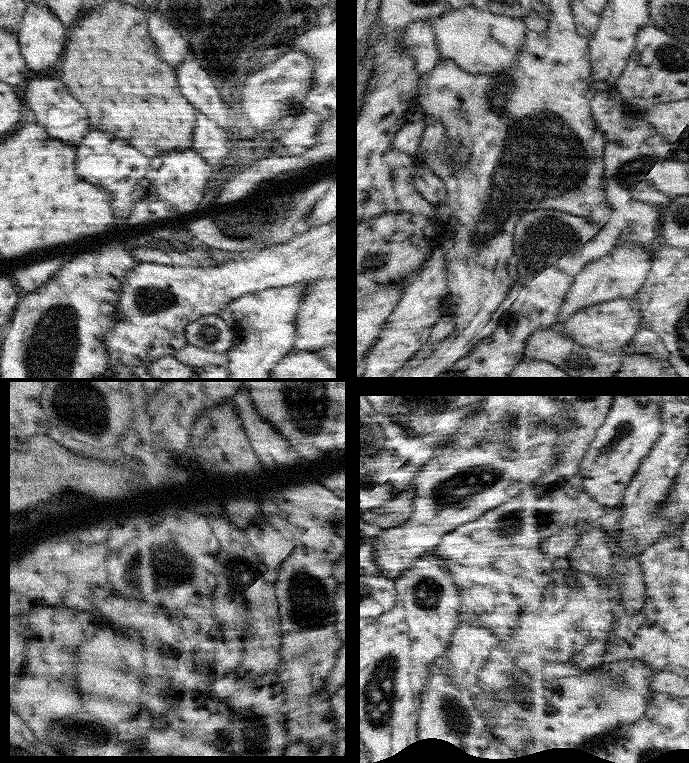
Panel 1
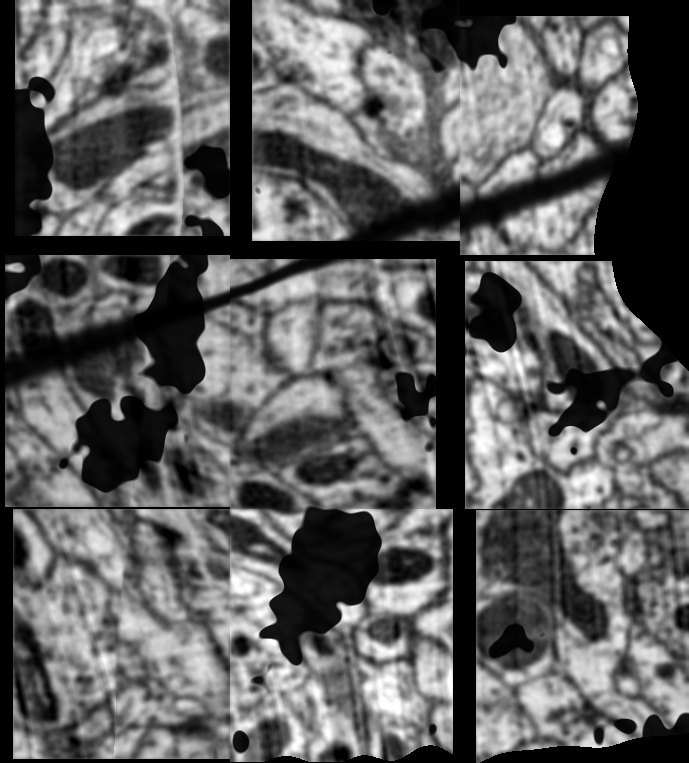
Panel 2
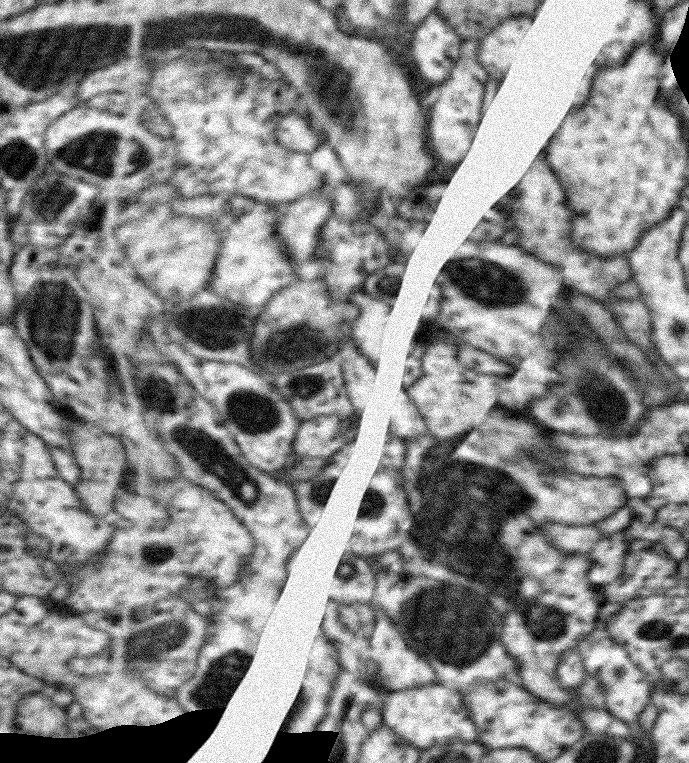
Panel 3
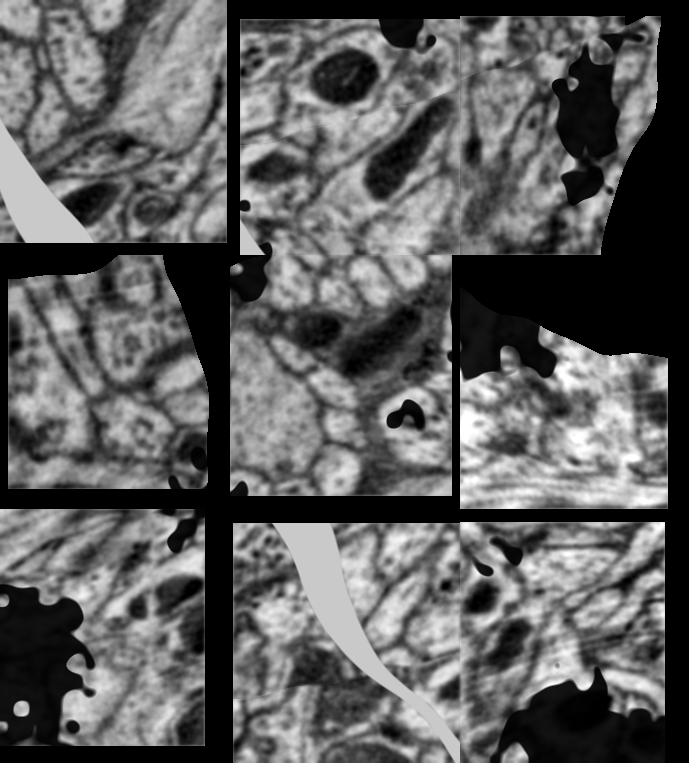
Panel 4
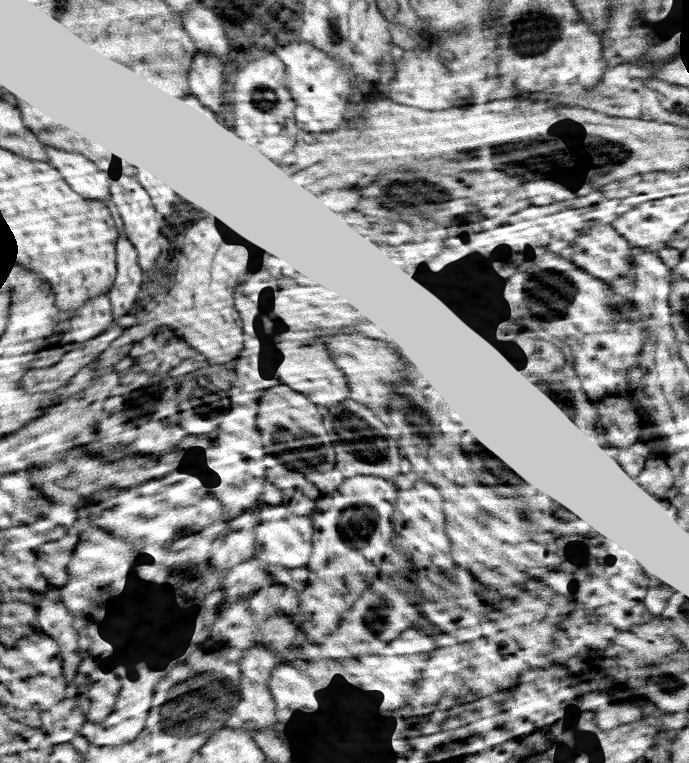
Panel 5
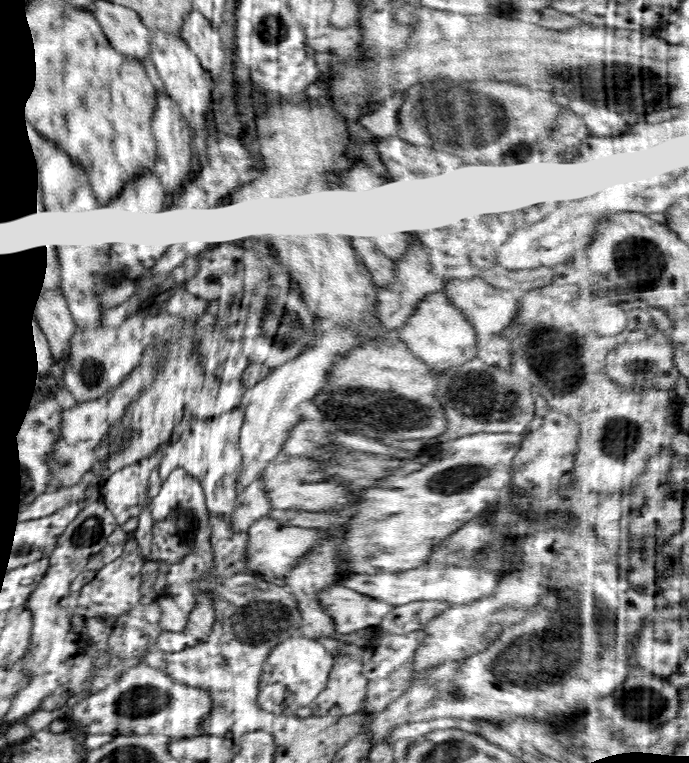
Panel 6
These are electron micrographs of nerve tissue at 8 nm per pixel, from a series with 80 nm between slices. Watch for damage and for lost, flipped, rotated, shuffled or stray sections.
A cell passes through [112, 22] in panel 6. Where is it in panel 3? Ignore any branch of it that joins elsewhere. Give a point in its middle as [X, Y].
[507, 55]

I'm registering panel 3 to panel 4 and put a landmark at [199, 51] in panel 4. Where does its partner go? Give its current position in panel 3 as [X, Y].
[357, 120]

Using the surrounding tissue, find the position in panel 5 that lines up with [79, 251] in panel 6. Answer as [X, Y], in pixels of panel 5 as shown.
[29, 310]

